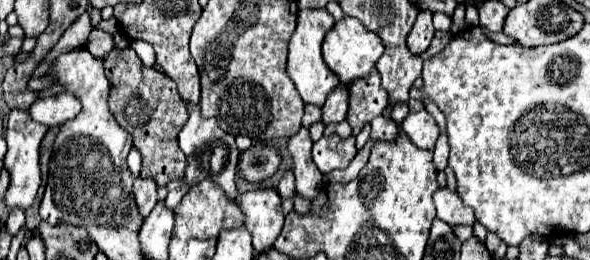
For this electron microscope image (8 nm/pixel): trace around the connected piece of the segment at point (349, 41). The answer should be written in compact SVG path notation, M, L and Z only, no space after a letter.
M347 16L337 20L323 40L323 60L343 82L367 76L383 52L385 52L385 46L381 38L375 32L367 30L359 20L347 18Z

